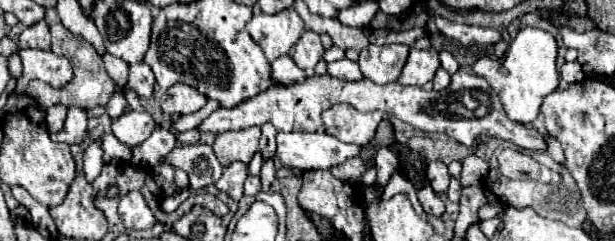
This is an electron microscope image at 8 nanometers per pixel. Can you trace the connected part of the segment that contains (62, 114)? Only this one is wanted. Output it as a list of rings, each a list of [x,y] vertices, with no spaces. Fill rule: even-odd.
[[[62,104],[50,106],[46,110],[46,124],[48,124],[48,130],[50,132],[60,132],[62,130],[64,120],[66,120],[66,112],[68,112],[68,108],[62,106]]]

